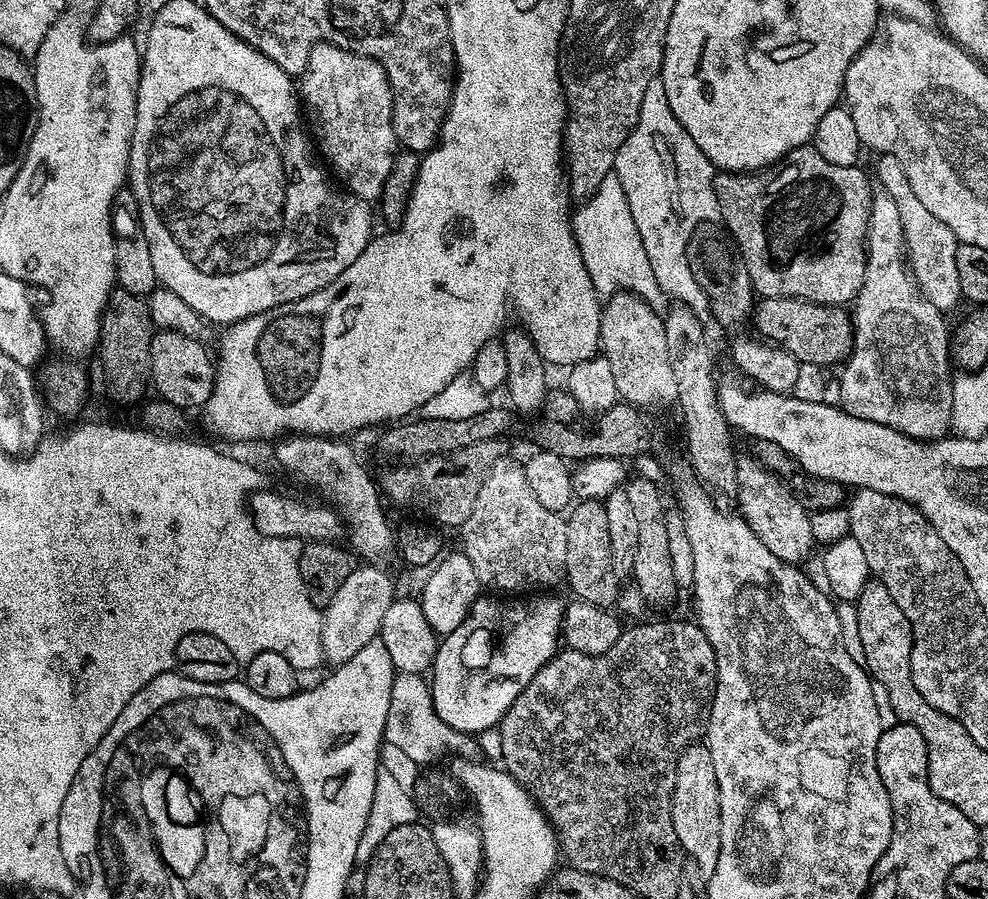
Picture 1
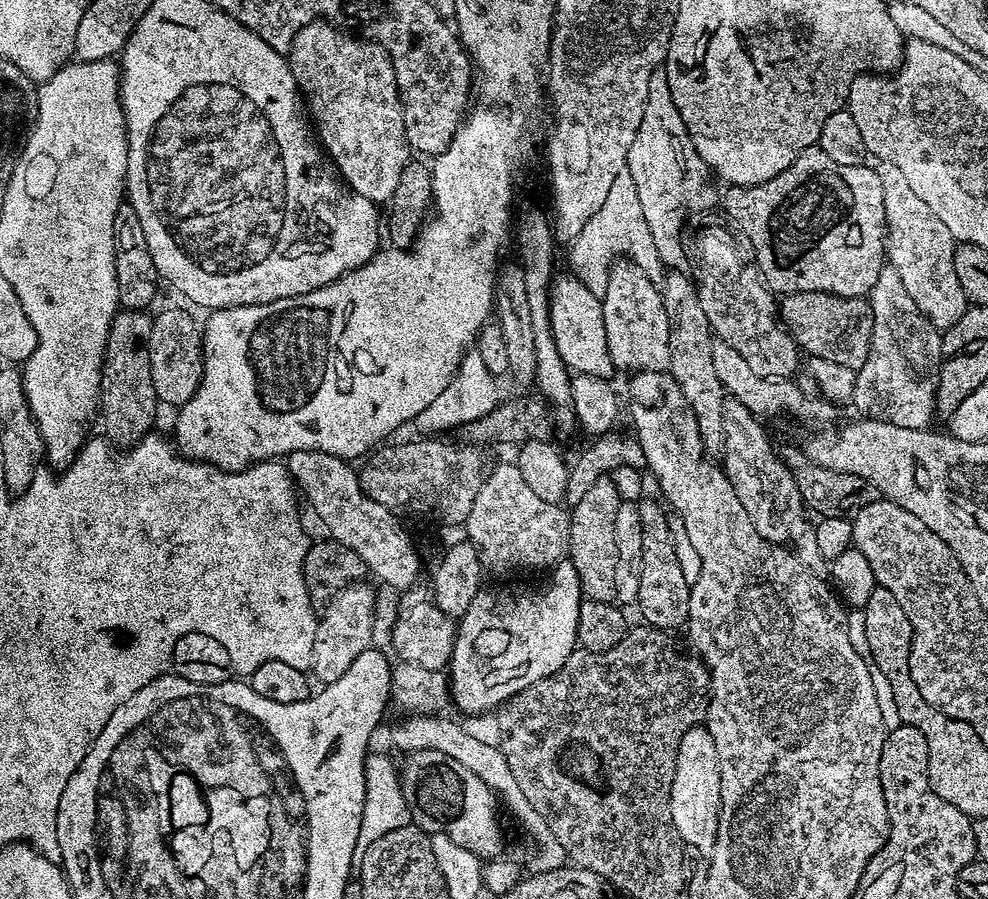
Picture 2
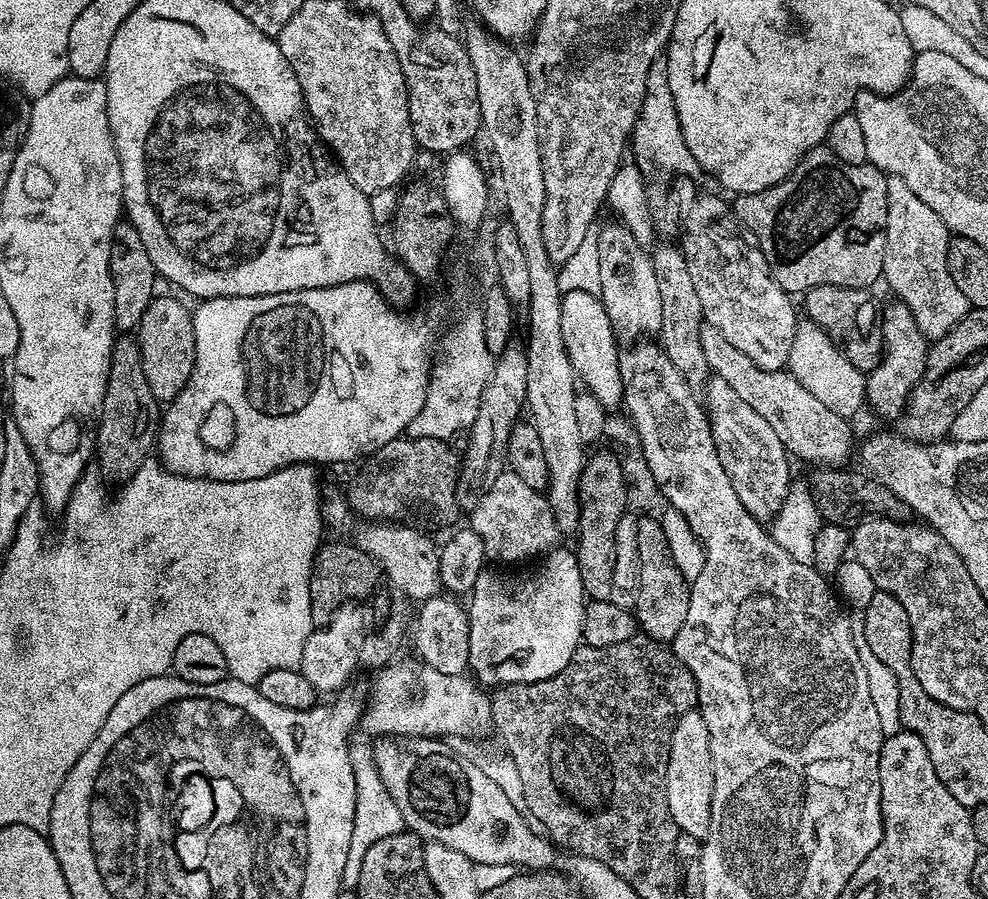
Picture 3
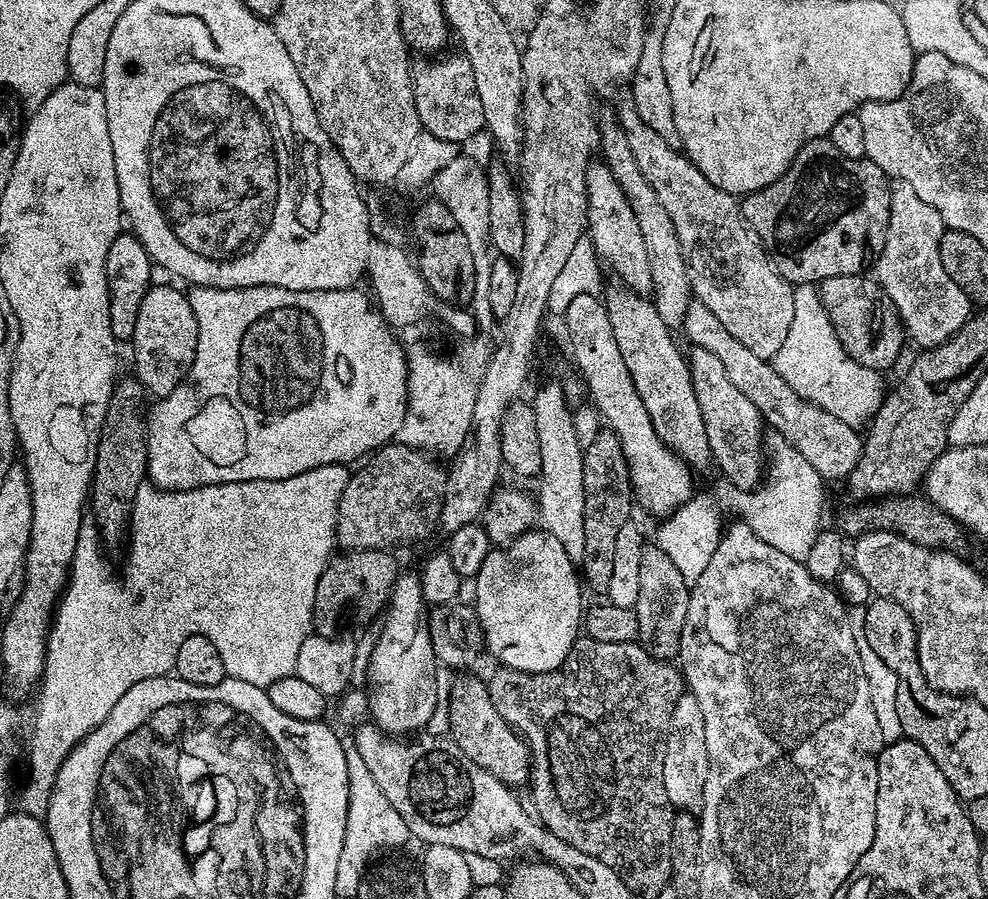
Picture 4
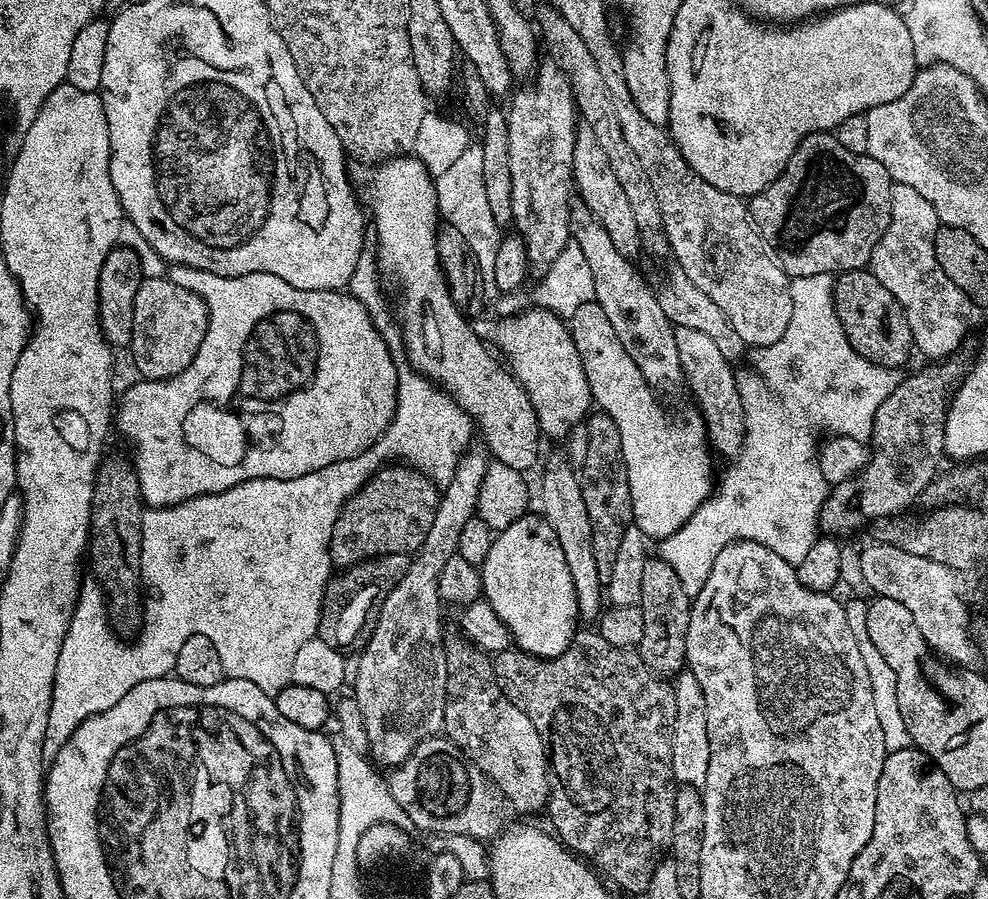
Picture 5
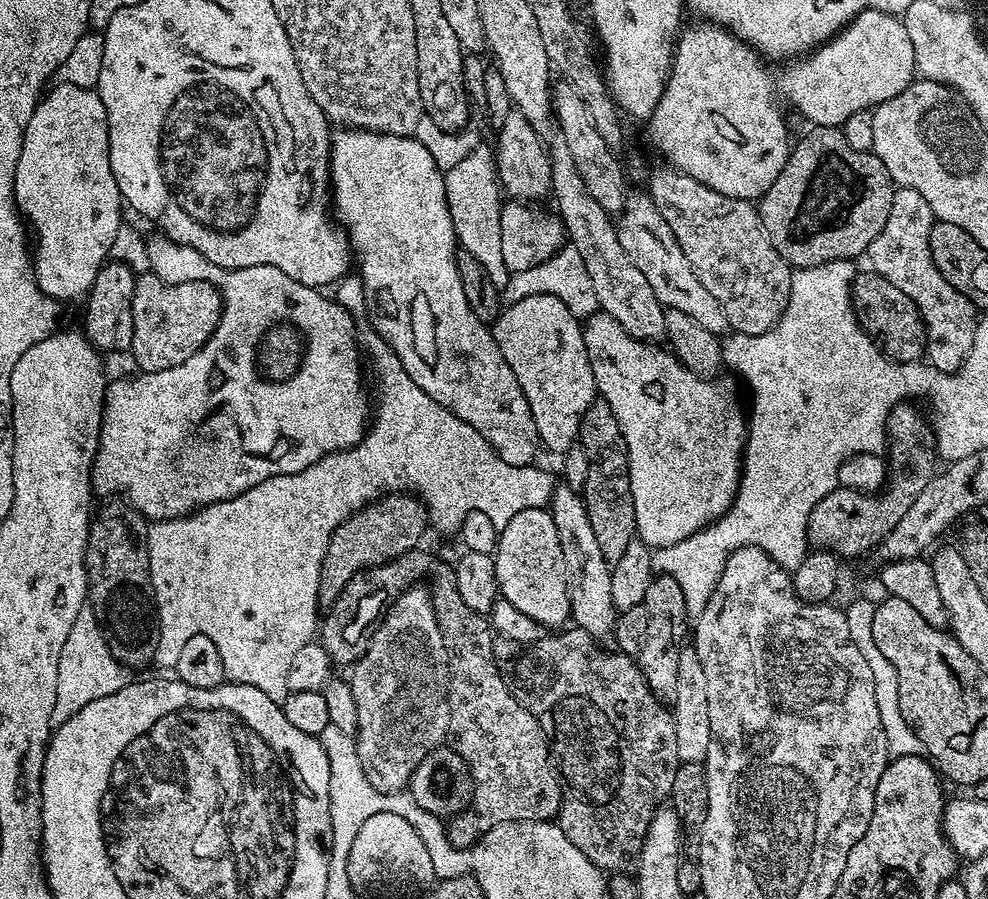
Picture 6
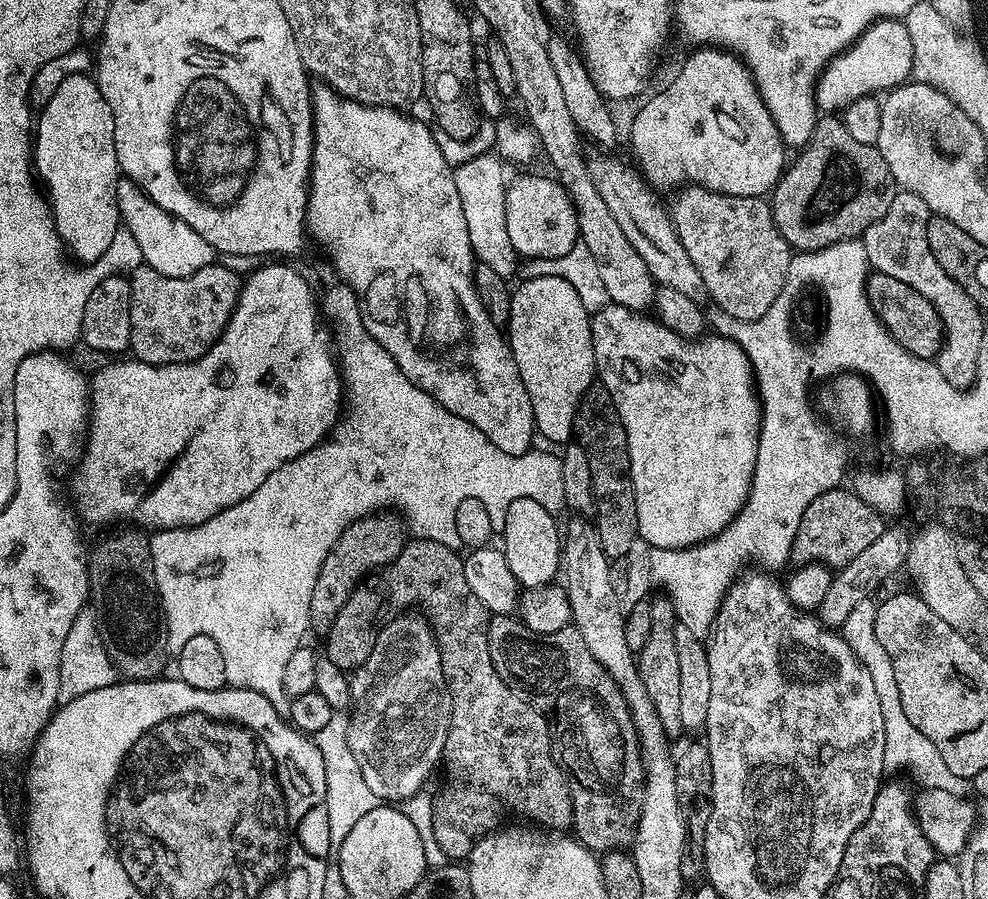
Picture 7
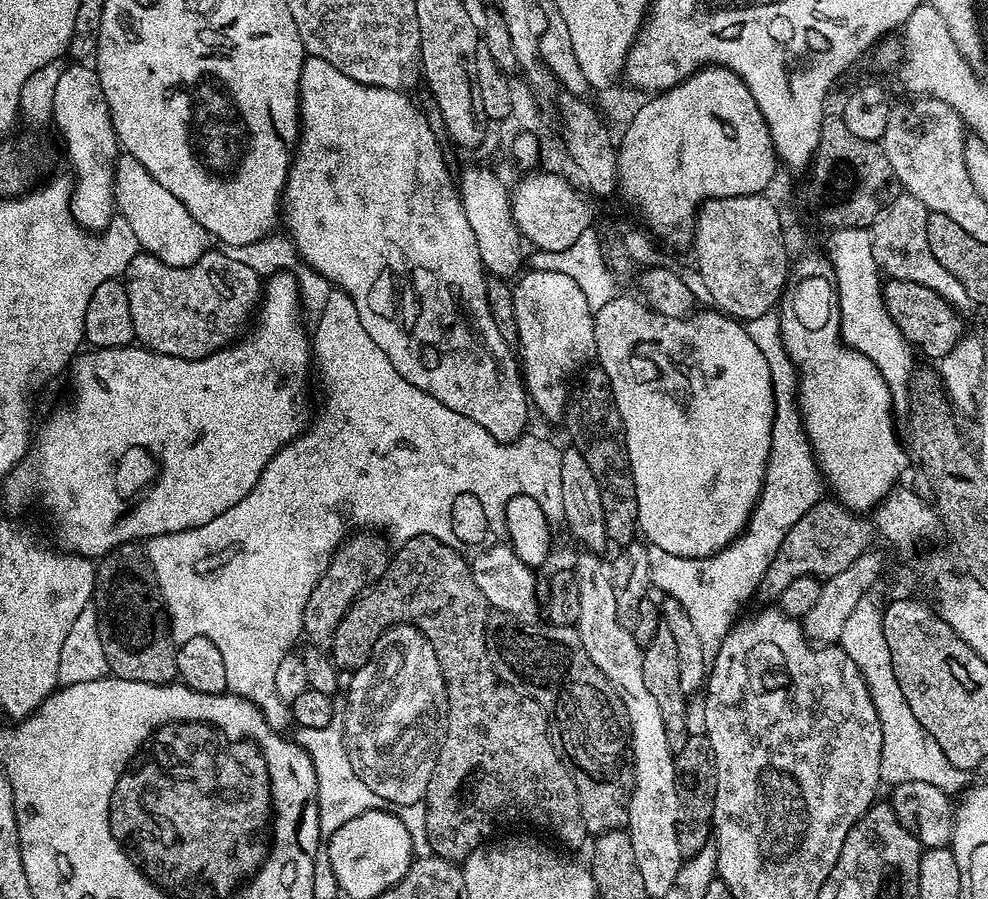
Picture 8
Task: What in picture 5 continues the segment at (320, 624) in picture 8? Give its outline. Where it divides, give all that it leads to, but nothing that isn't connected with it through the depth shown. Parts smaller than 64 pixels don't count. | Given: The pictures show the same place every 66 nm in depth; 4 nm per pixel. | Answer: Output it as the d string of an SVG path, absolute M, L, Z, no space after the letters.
M399 462L381 468L362 485L356 495L344 503L343 510L338 514L338 522L334 522L334 530L330 534L333 565L343 570L367 561L367 556L400 556L403 552L415 554L422 542L426 542L426 534L430 534L434 514L440 505L440 493L441 489L432 483L430 477L422 475L416 468Z

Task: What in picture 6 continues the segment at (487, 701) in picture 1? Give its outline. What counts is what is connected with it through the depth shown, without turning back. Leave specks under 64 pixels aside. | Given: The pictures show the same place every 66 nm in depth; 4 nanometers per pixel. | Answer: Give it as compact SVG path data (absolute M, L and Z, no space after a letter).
M527 508L518 510L504 528L499 529L496 537L496 587L503 603L514 606L524 616L529 616L537 625L548 630L556 630L569 623L572 611L568 597L568 575L566 558L562 558L562 546L558 543L558 529L548 508Z

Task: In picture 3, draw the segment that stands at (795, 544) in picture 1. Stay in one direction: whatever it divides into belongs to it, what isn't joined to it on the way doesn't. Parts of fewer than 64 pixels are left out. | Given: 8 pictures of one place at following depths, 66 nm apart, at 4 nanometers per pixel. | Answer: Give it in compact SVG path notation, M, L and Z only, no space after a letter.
M713 374L709 375L708 383L702 389L702 405L708 413L710 430L714 434L718 462L722 462L726 478L730 478L730 486L734 486L738 502L750 510L755 520L771 521L779 512L794 478L788 469L788 451L782 446L778 434L774 434L770 422L766 422L762 414L755 412L747 402L742 402L742 398L738 398L738 393L723 378Z

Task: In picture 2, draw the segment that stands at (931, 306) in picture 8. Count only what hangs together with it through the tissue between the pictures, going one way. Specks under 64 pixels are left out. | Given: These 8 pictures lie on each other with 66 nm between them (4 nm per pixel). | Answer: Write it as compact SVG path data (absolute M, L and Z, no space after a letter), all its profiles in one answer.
M789 292L779 301L778 319L796 341L801 353L817 356L853 370L866 362L872 333L872 305L859 296L825 292Z

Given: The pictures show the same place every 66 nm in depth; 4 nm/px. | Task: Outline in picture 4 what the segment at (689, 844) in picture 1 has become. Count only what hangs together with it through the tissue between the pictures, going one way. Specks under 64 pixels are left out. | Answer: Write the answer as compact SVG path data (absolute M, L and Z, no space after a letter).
M690 694L678 698L678 706L674 706L666 739L668 753L662 770L662 782L666 782L666 794L673 808L689 814L699 813L700 807L704 805L704 787L708 773L706 722L702 719L702 710L698 707L698 702Z

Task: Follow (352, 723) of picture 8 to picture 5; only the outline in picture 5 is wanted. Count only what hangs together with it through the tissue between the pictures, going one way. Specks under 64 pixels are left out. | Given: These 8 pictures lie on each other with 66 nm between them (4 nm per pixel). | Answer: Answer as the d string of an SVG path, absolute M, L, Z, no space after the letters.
M466 452L456 467L454 478L443 487L426 542L422 542L414 554L413 560L416 561L401 574L400 581L387 589L380 602L372 637L359 653L360 661L354 664L354 695L366 726L368 752L380 766L407 762L422 741L432 739L444 726L448 671L444 653L446 631L440 621L442 601L438 578L442 566L457 555L458 538L466 522L470 522L479 509L482 482L490 463L489 457L480 452Z

